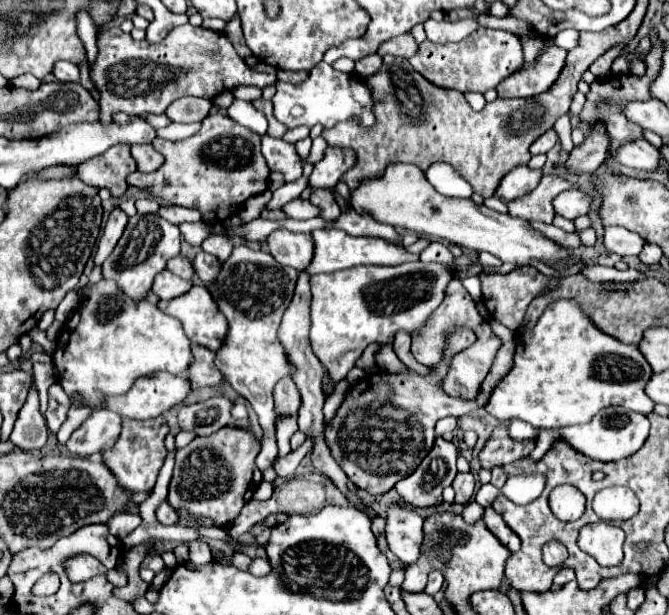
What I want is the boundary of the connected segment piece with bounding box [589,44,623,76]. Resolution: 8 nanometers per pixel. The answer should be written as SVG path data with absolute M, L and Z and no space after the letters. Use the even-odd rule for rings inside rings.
M619 44L619 46L615 46L615 48L611 48L609 52L605 52L603 56L599 56L599 58L589 66L589 72L593 72L595 76L601 76L601 74L609 72L609 70L611 70L613 60L619 56L619 52L621 52L621 50L623 50L623 46Z

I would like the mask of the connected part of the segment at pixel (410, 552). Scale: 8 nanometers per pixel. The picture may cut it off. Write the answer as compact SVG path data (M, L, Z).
M391 506L387 514L387 542L391 552L403 562L413 564L421 556L423 518L415 510Z

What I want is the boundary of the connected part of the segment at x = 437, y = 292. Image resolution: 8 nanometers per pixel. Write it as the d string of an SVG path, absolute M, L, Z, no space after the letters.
M405 262L399 266L357 266L345 272L311 276L311 344L333 384L341 382L373 342L393 346L399 330L411 336L423 328L431 312L445 298L449 280L457 276L455 264Z

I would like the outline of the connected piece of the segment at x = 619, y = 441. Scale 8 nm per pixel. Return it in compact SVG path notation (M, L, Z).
M609 406L605 410L601 410L591 422L581 424L581 426L569 426L569 428L553 428L553 430L541 430L537 434L535 440L535 448L529 454L531 460L541 460L545 456L545 452L551 448L551 444L555 442L555 438L565 438L575 450L579 450L581 454L593 458L593 460L601 460L601 462L611 462L611 460L621 460L621 458L629 458L633 456L647 440L649 436L649 420L643 414L637 412L629 412L621 406Z

